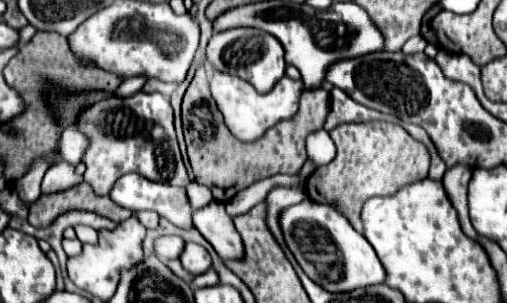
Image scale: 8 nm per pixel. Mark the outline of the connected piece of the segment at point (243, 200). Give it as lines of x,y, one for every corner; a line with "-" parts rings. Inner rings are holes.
274,175
270,179
262,179
246,189
242,189
240,193
236,193
230,201
226,201
226,213
230,217
246,213
254,205
258,205
258,201
264,201
268,191
278,185
304,185
304,179
300,179
298,175

